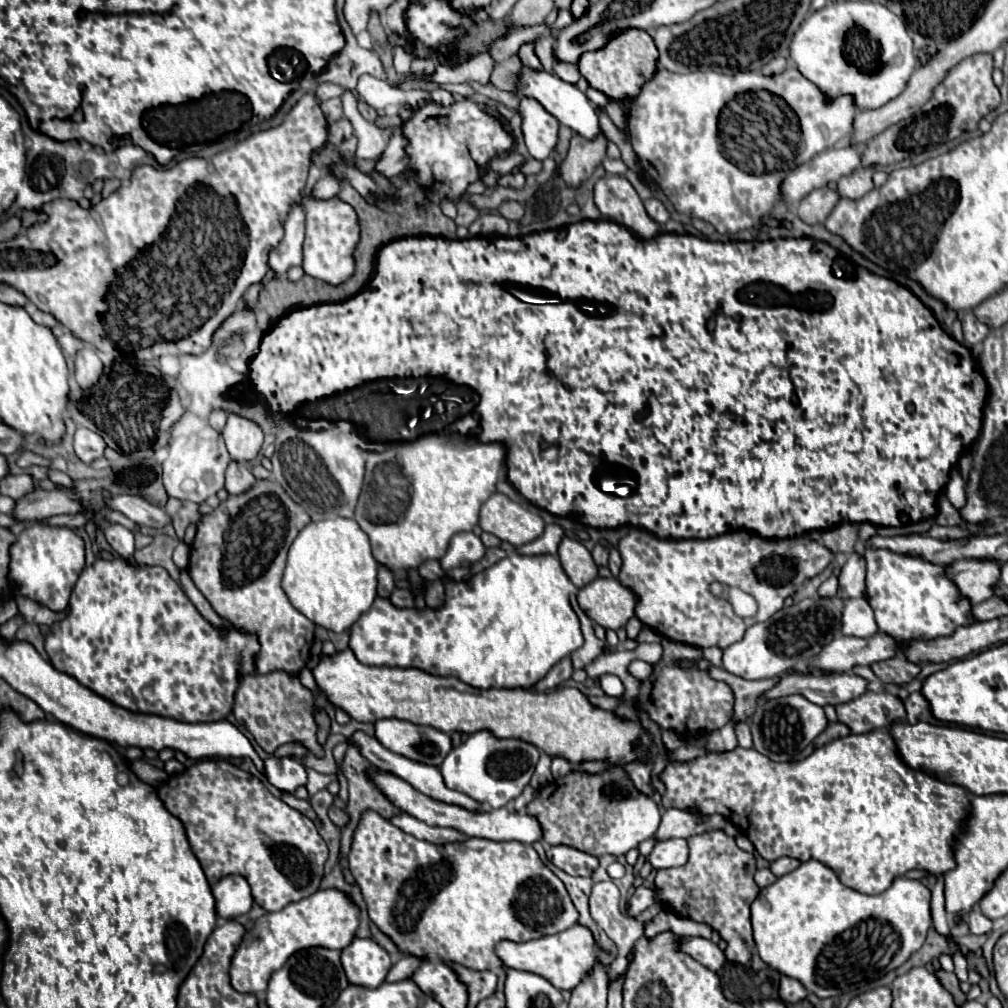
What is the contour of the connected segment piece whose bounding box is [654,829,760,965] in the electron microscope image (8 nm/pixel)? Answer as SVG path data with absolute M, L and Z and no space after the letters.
M722 829L706 831L688 837L690 859L686 865L676 869L660 869L656 875L656 901L662 911L688 917L696 923L706 923L728 943L726 959L746 965L756 943L750 927L750 905L758 897L758 885L754 883L756 859L752 853L742 851L734 837L726 835Z

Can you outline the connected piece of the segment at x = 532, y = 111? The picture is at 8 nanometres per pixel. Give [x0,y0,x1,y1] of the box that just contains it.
[520,99,558,161]

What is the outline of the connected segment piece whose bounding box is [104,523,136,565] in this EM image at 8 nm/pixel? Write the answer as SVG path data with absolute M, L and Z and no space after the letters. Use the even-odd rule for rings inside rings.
M114 523L104 529L104 535L106 535L108 543L112 545L112 549L122 555L122 559L126 559L130 565L136 565L136 559L134 559L136 545L134 545L134 535L130 529Z

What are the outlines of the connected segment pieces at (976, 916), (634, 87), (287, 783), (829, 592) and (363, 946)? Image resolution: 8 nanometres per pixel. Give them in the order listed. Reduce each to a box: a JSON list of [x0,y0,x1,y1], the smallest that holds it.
[[966,907,994,935],[578,29,658,101],[264,757,306,793],[818,576,838,599],[342,937,392,989]]

